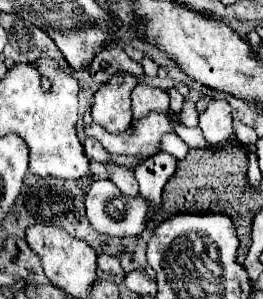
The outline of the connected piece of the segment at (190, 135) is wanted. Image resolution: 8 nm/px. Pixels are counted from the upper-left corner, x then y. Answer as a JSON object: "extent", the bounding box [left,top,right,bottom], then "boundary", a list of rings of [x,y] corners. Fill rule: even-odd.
{"extent":[171,112,213,148],"boundary":[[[179,112],[175,114],[175,120],[171,120],[171,124],[173,124],[173,128],[175,128],[175,134],[187,144],[187,146],[191,146],[191,148],[213,148],[211,144],[207,144],[205,140],[203,140],[203,134],[201,134],[201,130],[199,128],[187,128],[181,120],[179,120]]]}

